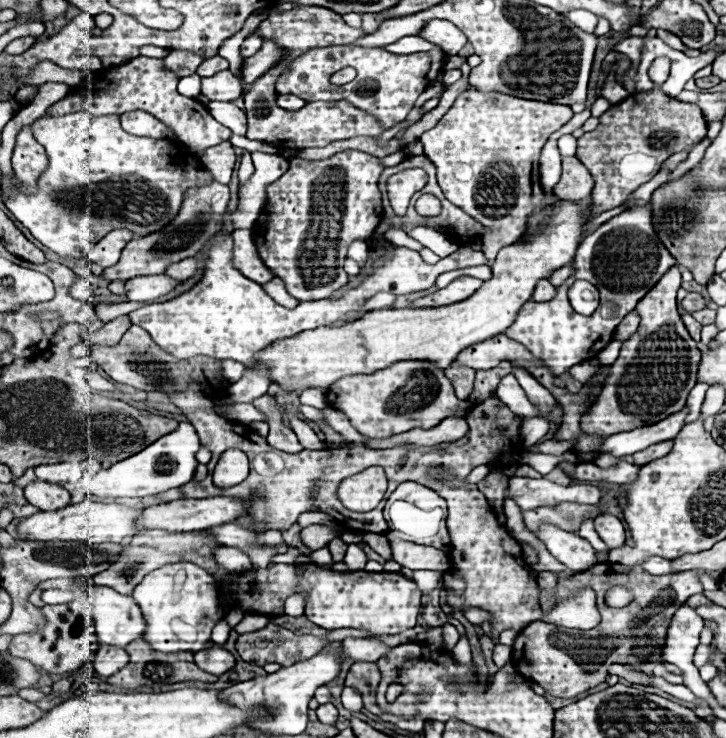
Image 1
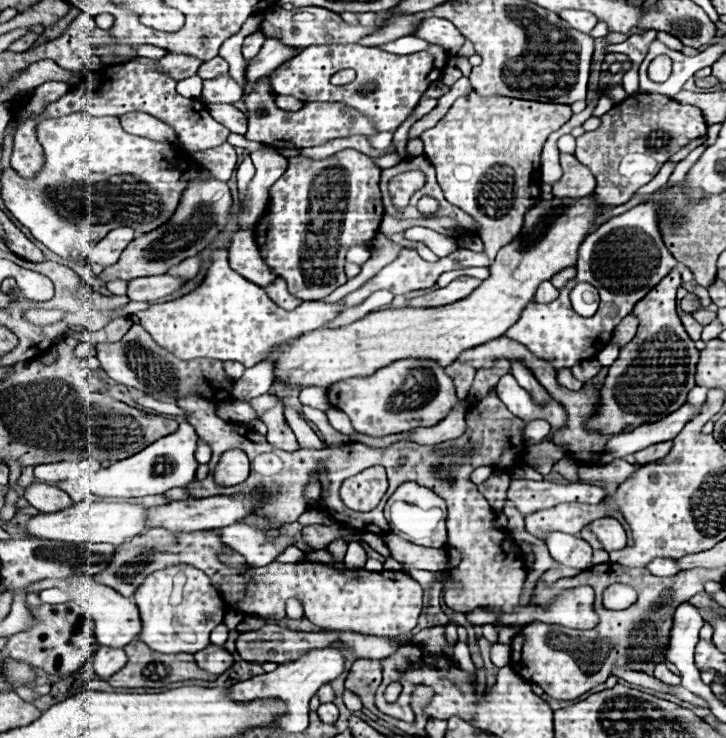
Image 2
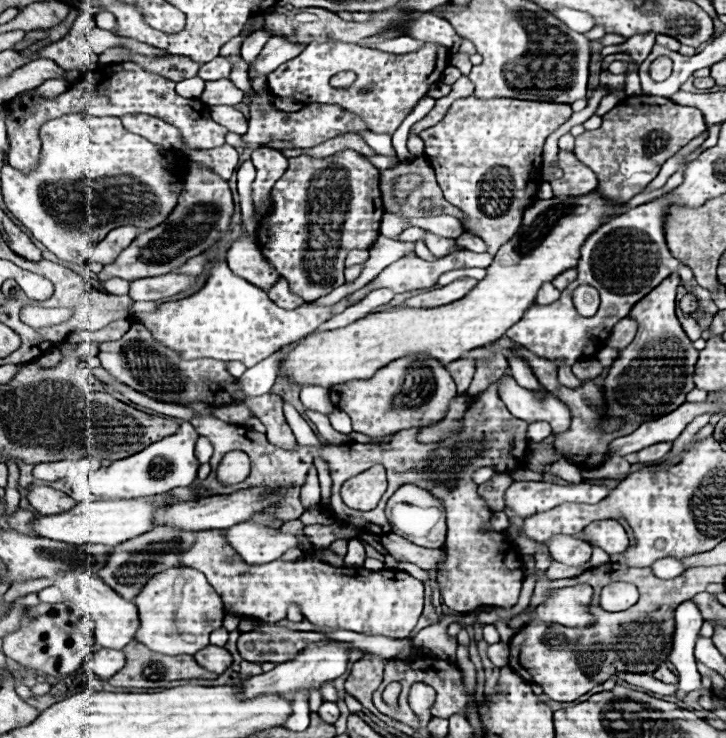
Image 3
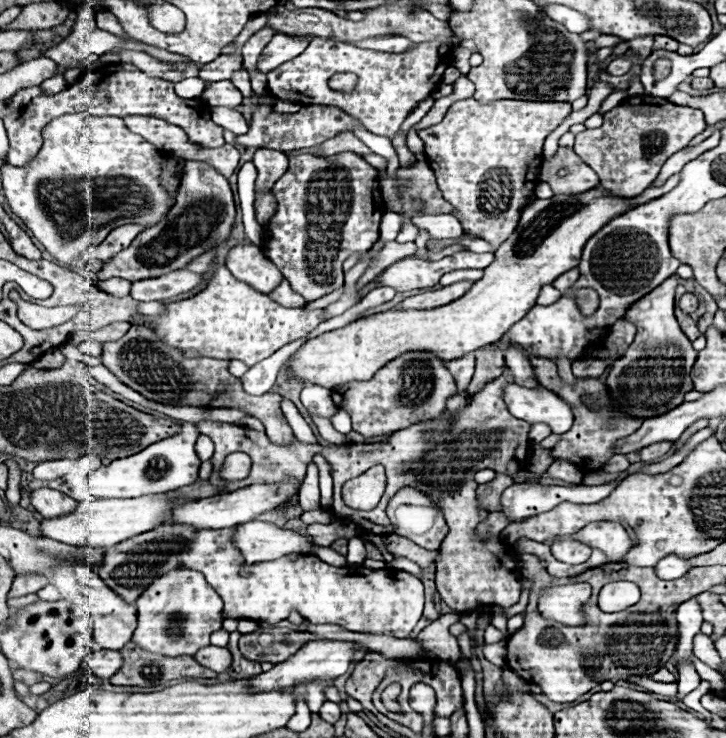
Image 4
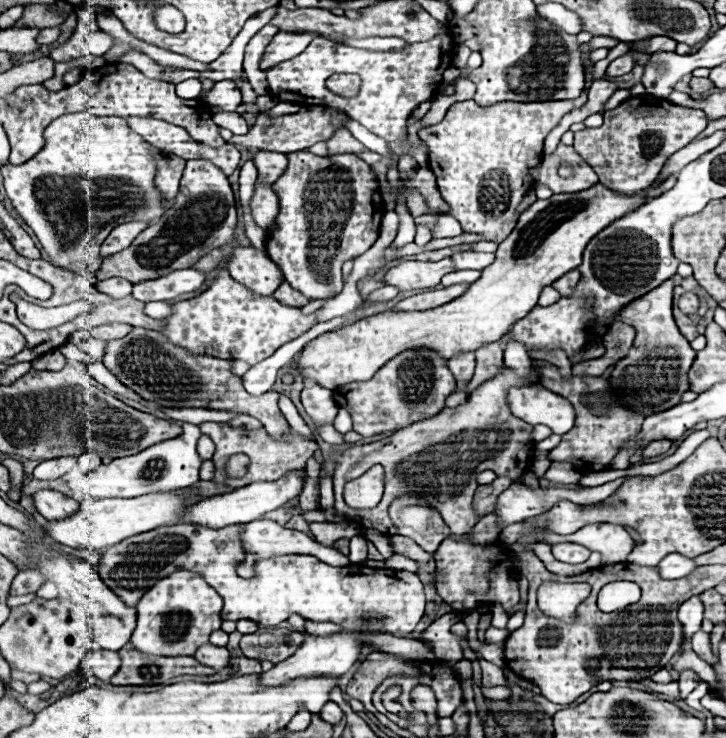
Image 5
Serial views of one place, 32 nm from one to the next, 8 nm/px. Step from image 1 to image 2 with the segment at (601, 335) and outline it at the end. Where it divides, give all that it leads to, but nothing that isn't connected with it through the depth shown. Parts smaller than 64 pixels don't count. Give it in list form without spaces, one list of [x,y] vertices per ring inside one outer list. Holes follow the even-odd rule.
[[[654,202],[634,206],[632,210],[614,216],[602,226],[598,226],[596,232],[588,234],[586,242],[582,242],[578,250],[576,278],[560,290],[560,296],[554,302],[550,304],[530,302],[530,306],[522,310],[518,322],[510,326],[510,330],[506,330],[506,336],[524,344],[534,356],[550,362],[556,372],[570,368],[582,362],[584,358],[594,358],[610,342],[618,322],[624,316],[628,316],[636,306],[636,302],[642,300],[646,292],[650,292],[678,264],[660,238],[656,210],[658,208]],[[576,282],[590,282],[600,292],[602,298],[600,306],[596,314],[590,318],[576,314],[570,306],[568,292],[574,288]]]

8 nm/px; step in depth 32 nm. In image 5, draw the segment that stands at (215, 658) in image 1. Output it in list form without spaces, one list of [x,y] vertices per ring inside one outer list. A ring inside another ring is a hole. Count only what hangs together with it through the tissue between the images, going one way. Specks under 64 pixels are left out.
[[[206,644],[202,648],[196,650],[194,658],[200,662],[200,664],[206,664],[214,670],[222,670],[230,664],[230,652],[226,648],[220,648],[220,646],[212,646],[212,644]]]

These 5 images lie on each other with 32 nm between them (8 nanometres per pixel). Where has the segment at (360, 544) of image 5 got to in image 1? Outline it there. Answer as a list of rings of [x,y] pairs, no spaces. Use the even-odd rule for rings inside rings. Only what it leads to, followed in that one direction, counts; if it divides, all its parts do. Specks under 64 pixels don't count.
[[[348,544],[348,552],[346,552],[344,562],[350,566],[350,570],[360,570],[360,568],[366,566],[368,558],[366,558],[366,554],[362,552],[362,548],[358,544]]]

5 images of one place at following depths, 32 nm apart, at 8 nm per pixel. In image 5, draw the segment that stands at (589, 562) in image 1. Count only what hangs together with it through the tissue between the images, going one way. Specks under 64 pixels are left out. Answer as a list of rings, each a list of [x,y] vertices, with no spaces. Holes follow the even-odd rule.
[[[562,542],[562,544],[554,544],[552,546],[552,554],[556,560],[560,562],[566,562],[566,564],[582,564],[588,560],[590,556],[590,550],[586,550],[584,546],[578,546],[578,544],[572,544],[572,542]]]

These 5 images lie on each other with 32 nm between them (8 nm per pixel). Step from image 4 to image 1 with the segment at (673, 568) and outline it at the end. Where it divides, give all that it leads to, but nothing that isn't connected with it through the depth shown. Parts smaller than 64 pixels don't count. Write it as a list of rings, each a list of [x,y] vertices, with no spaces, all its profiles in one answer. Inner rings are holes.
[[[646,558],[646,560],[642,562],[642,568],[644,568],[648,574],[654,574],[654,576],[672,574],[670,560],[666,560],[666,558]]]

